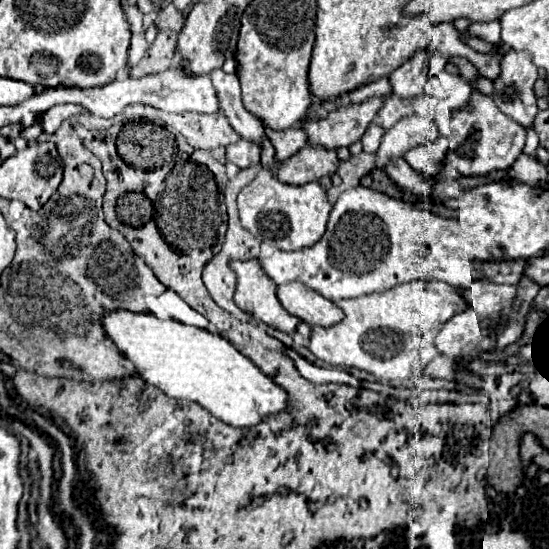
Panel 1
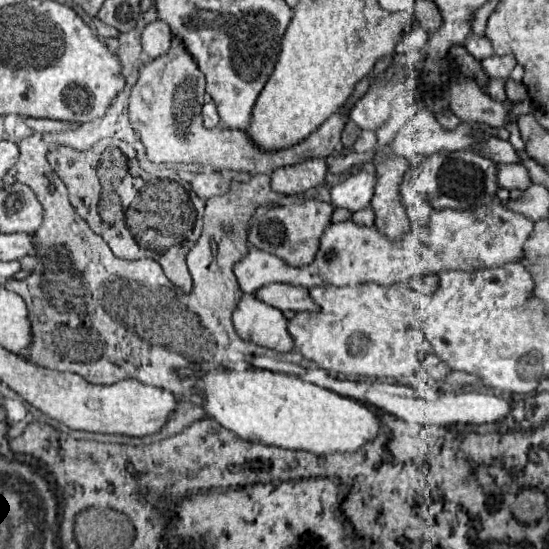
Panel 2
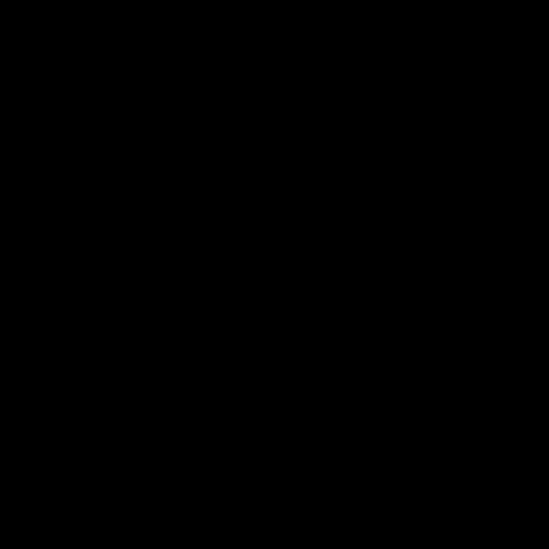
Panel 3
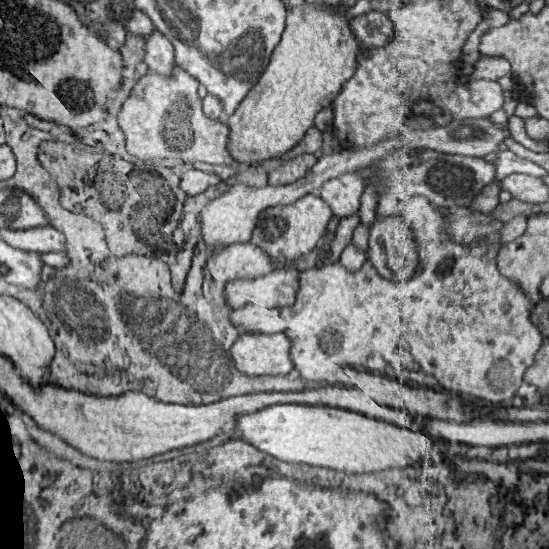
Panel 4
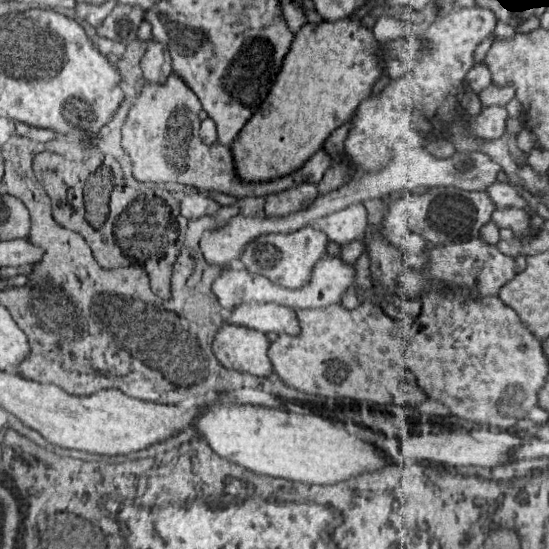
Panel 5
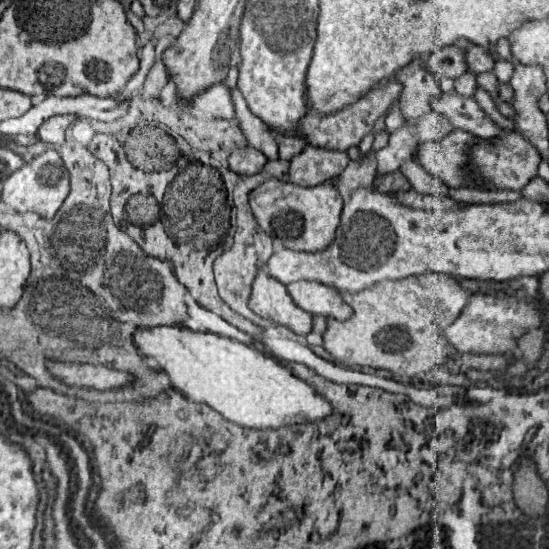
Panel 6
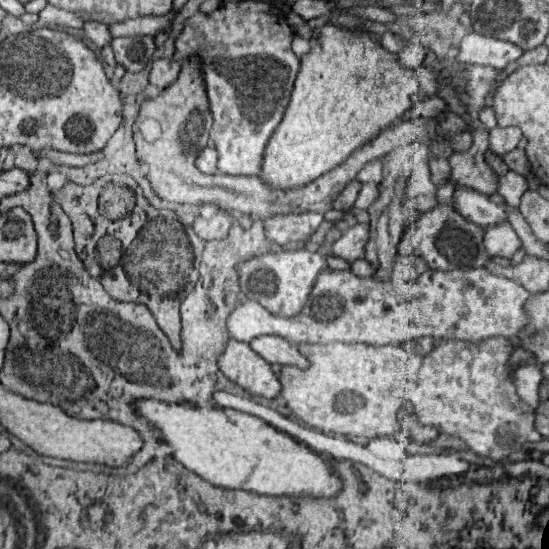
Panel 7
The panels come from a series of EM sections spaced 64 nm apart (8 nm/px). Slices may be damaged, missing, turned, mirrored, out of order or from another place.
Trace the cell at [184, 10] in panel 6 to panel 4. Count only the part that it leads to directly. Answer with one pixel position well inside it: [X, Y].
[159, 52]

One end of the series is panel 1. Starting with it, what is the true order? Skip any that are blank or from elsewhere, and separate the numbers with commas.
1, 6, 7, 2, 5, 4

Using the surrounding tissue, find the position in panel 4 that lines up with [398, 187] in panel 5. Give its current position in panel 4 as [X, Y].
[395, 154]

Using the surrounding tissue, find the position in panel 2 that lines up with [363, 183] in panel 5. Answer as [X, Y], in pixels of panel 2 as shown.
[370, 155]

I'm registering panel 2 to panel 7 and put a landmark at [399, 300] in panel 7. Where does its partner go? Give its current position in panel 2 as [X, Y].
[408, 240]

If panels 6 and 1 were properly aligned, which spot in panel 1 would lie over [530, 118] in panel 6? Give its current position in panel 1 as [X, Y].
[519, 100]

